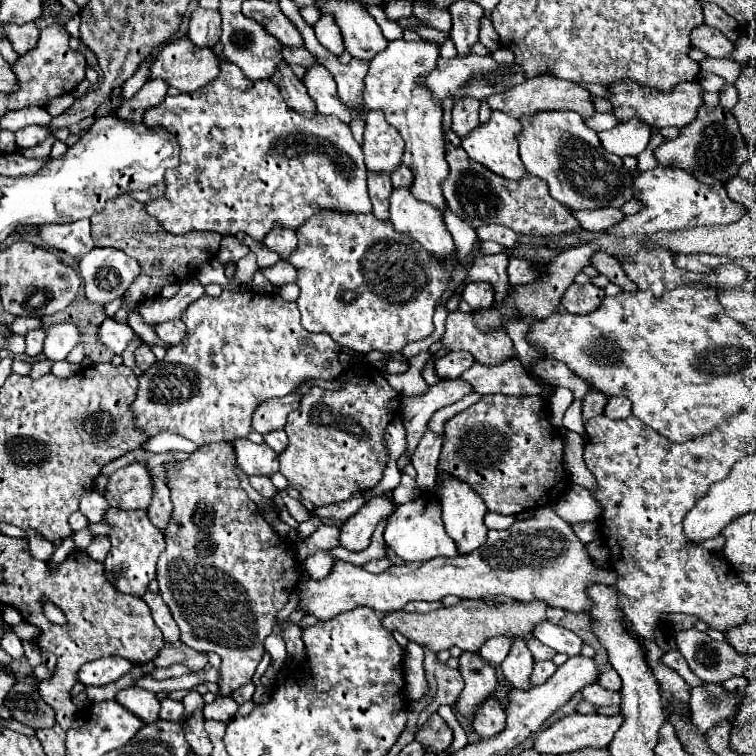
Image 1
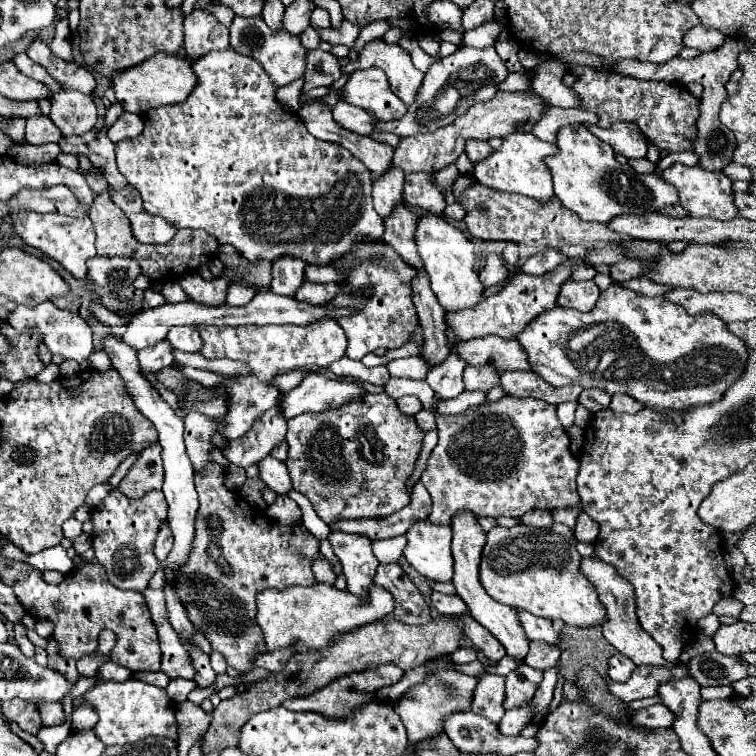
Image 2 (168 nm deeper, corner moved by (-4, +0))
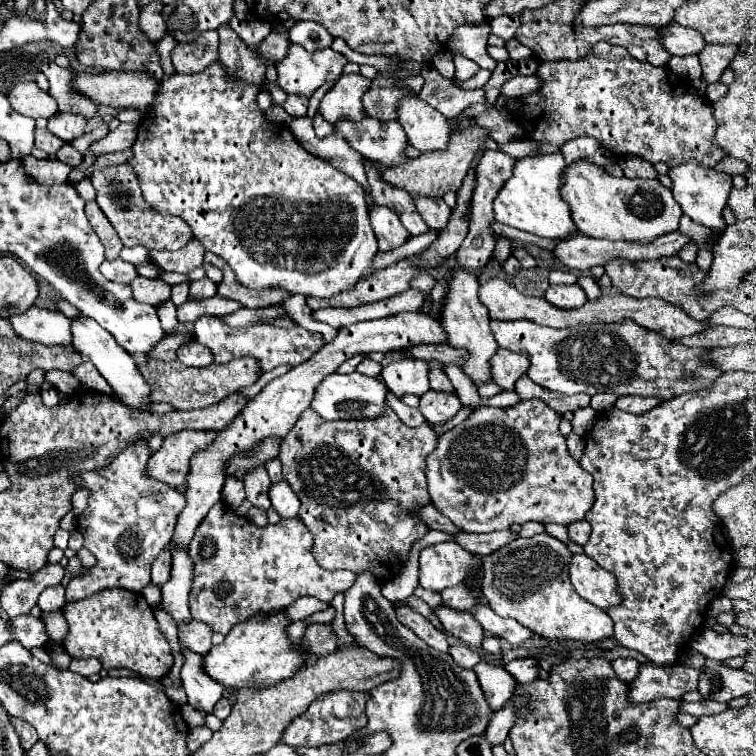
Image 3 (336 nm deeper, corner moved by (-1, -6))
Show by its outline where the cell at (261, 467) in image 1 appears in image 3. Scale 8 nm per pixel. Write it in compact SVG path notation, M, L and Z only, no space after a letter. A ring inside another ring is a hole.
M278 481L270 485L270 501L272 507L280 513L280 517L296 517L300 507L298 497L294 495L294 491L286 481Z

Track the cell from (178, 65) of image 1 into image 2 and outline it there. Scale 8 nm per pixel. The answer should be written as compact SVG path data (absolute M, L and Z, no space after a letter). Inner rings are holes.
M153 55L151 59L145 59L143 63L129 67L129 71L117 71L111 77L111 87L115 91L117 101L125 107L125 111L143 115L159 105L185 101L189 91L193 91L195 87L195 77L193 77L191 63L187 59L175 55Z

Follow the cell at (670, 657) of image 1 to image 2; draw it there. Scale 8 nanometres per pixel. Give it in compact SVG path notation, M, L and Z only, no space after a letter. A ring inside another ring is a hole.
M705 687L701 691L701 697L707 699L731 699L735 695L735 691L731 687Z

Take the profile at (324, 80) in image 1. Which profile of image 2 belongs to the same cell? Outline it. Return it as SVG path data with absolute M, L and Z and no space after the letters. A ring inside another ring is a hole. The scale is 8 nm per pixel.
M339 101L339 105L333 107L333 119L335 123L339 123L339 127L365 137L369 137L375 131L375 125L379 123L377 117L367 109L353 107L345 101Z

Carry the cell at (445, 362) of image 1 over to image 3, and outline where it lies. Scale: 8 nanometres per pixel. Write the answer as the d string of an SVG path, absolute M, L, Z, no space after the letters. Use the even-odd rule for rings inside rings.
M430 389L420 397L418 409L422 411L430 425L436 425L446 423L450 417L454 417L462 409L462 403L456 393L436 393Z

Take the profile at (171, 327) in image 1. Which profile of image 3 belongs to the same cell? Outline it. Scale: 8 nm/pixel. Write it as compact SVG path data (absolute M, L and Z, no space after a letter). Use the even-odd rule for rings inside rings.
M190 339L188 343L180 345L178 349L178 359L188 365L188 367L206 367L212 363L212 353L210 349L206 349L202 343L198 343L196 339Z

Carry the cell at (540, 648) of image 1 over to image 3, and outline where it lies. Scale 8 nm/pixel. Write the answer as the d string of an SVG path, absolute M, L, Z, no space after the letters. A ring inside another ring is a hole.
M524 657L524 659L514 659L504 667L518 683L528 683L538 679L540 673L540 661L536 657Z

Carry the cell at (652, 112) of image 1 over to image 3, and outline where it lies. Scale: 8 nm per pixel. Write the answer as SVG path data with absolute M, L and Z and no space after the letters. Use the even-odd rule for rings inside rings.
M600 41L600 43L596 43L596 45L592 47L592 51L590 51L586 57L576 59L576 61L546 61L546 63L540 63L540 67L538 67L536 73L538 73L538 77L544 81L544 85L542 85L540 91L524 97L524 103L526 103L528 107L524 107L518 123L524 127L526 139L542 141L542 147L540 147L538 153L554 153L554 151L558 151L566 141L588 135L588 137L594 137L596 141L600 141L608 151L612 151L612 153L616 153L616 155L636 155L636 157L646 159L648 163L658 163L658 161L662 161L662 163L666 163L668 167L680 165L680 163L690 161L690 159L696 159L702 167L714 167L716 161L720 161L720 159L724 157L724 151L722 151L718 145L714 145L714 131L716 131L718 123L716 123L714 117L712 117L712 103L710 103L706 97L694 97L692 93L688 93L686 83L684 83L680 77L676 77L674 73L670 73L666 67L654 67L654 65L648 65L648 63L644 63L644 61L638 61L638 59L634 59L634 57L632 57L626 49L622 49L622 47L610 45L610 43L606 43L606 41Z

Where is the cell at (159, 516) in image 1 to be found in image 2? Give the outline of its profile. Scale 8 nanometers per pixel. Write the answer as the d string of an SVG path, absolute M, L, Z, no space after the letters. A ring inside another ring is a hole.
M163 523L161 531L157 535L157 543L155 543L155 557L159 563L165 563L171 547L173 547L173 535L169 535L169 525Z

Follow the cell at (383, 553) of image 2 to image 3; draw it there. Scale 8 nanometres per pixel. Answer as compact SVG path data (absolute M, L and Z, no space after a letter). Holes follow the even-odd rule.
M520 401L506 409L476 407L458 427L438 437L438 447L426 457L426 479L432 505L458 529L468 533L490 533L508 529L512 523L562 523L570 525L590 511L594 503L592 475L568 455L566 439L558 431L560 415L544 401Z

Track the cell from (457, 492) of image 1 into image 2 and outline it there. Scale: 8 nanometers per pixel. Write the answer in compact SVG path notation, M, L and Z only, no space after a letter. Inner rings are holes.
M461 513L457 515L457 519L453 519L451 529L453 529L453 559L455 559L453 585L457 589L457 595L467 603L469 613L505 647L507 655L523 661L525 651L529 651L529 639L525 637L525 631L521 631L521 625L517 623L517 611L513 607L505 607L495 599L491 599L479 581L479 563L481 563L481 551L485 547L485 533L477 525L477 517Z

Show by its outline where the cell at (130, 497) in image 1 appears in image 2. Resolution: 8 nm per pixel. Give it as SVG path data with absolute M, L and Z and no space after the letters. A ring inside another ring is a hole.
M153 443L139 453L139 459L129 469L129 473L119 483L119 491L129 495L129 499L139 499L141 495L161 489L163 483L163 463L161 463L161 445Z

